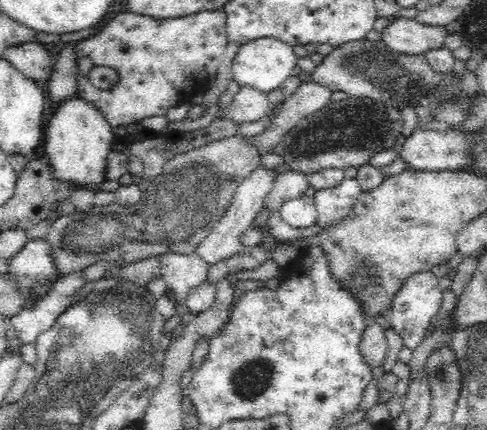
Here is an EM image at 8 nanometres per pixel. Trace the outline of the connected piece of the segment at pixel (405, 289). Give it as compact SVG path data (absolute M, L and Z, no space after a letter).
M429 272L413 273L408 276L399 292L392 298L392 305L389 308L388 319L393 329L401 335L403 344L411 351L418 346L425 336L425 328L431 322L431 318L441 308L443 290L439 287L438 279Z

